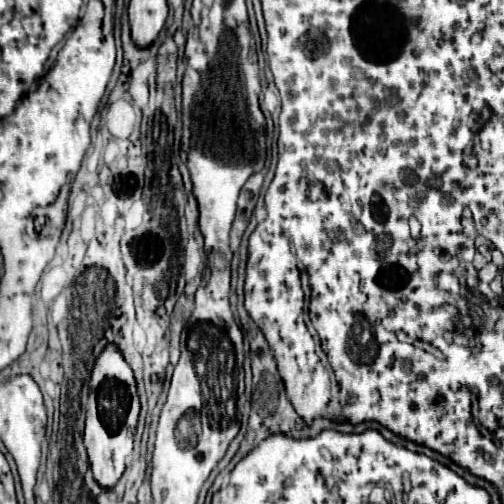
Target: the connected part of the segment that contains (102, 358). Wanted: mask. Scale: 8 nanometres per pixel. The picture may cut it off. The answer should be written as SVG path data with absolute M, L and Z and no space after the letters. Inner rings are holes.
M106 344L100 356L96 358L96 364L90 376L86 432L84 432L84 444L90 458L90 468L100 486L112 488L116 480L122 476L126 456L132 452L138 414L140 414L140 400L136 392L134 372L124 360L124 354L120 352L120 348L116 348L116 344Z

